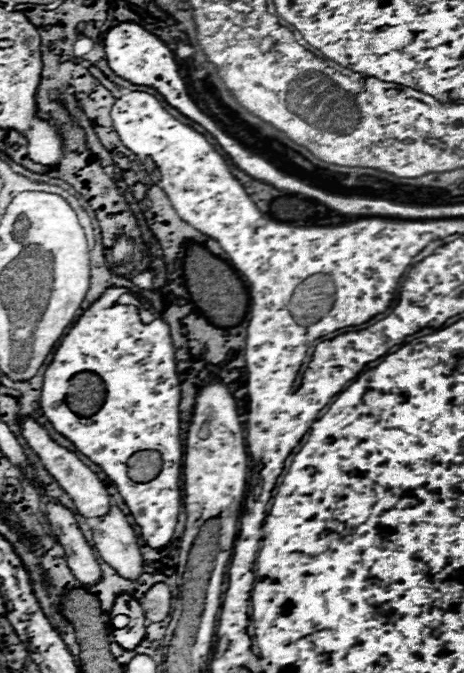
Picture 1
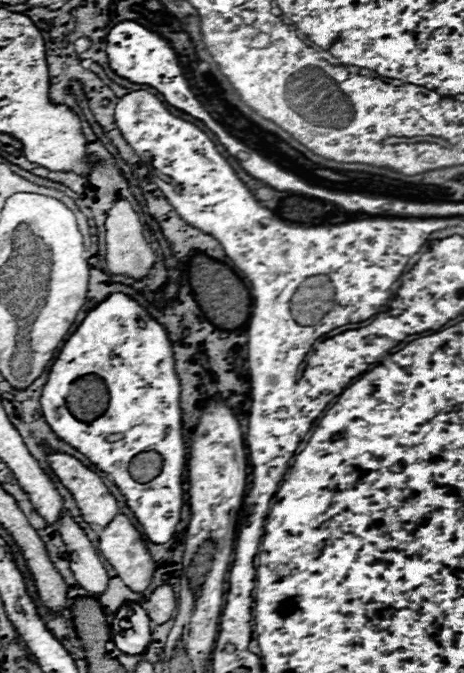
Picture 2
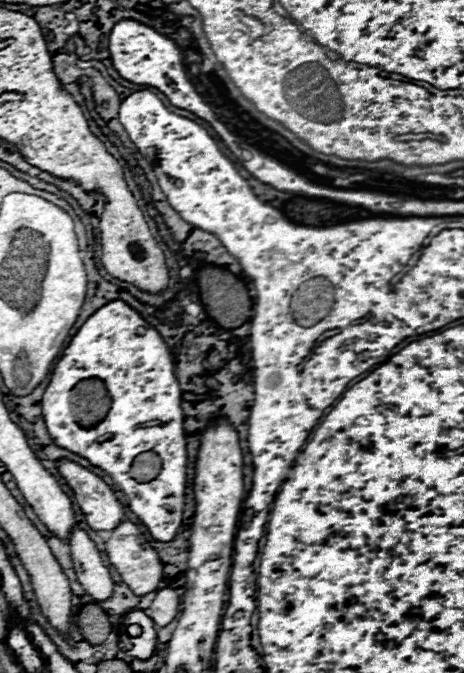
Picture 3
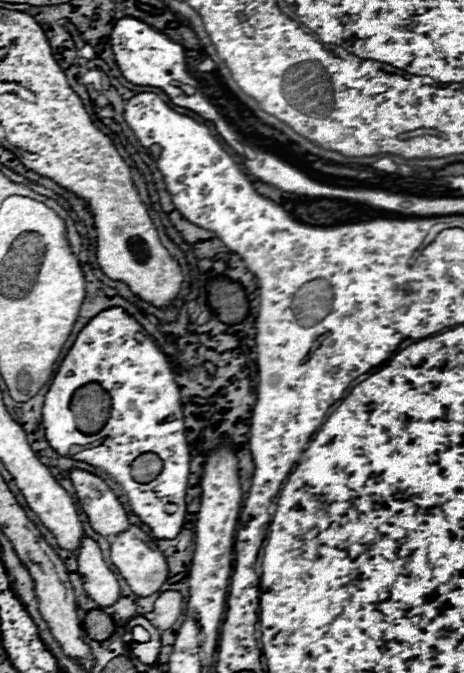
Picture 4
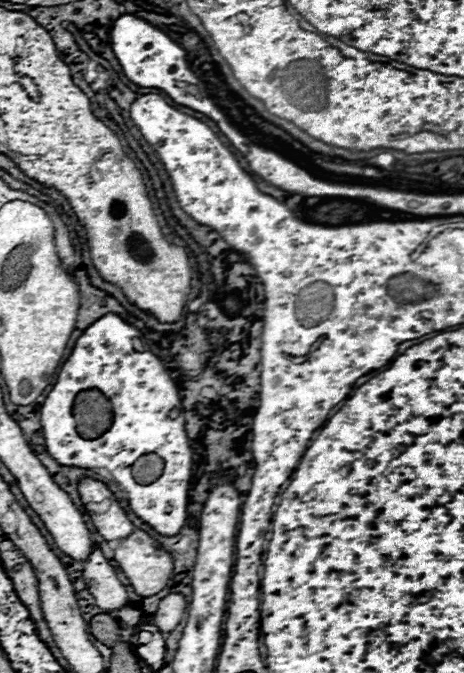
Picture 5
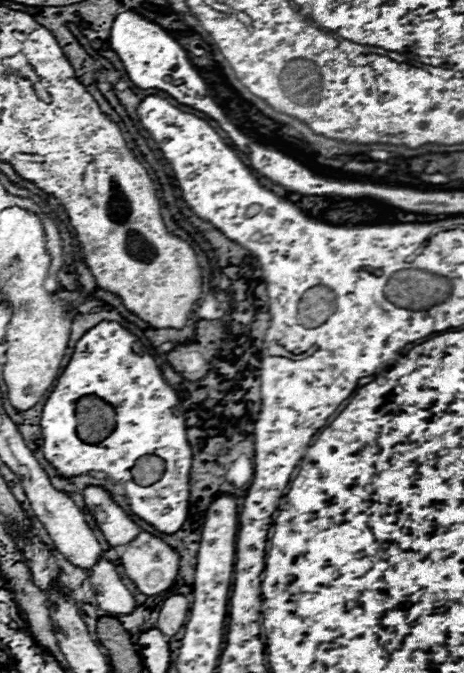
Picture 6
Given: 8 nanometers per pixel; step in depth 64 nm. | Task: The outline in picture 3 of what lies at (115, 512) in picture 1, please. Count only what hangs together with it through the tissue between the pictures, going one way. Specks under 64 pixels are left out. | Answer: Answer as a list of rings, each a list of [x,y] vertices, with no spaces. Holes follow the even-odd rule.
[[[124,520],[116,530],[112,530],[106,536],[106,552],[108,552],[110,564],[114,564],[114,568],[122,576],[122,580],[130,586],[130,590],[136,596],[144,596],[148,592],[154,592],[158,588],[158,582],[164,578],[164,572],[162,572],[164,566],[162,566],[156,550],[144,538],[140,528],[128,520]]]

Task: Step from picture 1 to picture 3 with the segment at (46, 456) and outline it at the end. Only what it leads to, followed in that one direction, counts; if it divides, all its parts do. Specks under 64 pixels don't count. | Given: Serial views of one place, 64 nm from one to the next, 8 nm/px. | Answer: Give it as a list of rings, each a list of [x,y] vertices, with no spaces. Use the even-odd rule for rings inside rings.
[[[62,460],[56,466],[76,494],[76,502],[90,528],[98,532],[110,532],[126,518],[122,504],[100,476],[68,460]]]

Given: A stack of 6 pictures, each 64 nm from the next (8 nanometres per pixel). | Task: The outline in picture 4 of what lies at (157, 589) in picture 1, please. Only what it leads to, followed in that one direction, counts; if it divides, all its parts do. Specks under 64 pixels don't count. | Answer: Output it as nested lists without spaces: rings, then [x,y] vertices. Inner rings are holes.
[[[168,590],[168,592],[162,592],[160,594],[160,598],[154,604],[154,610],[146,618],[158,630],[168,630],[182,616],[182,606],[184,606],[182,594],[180,592],[174,592],[174,590]]]

